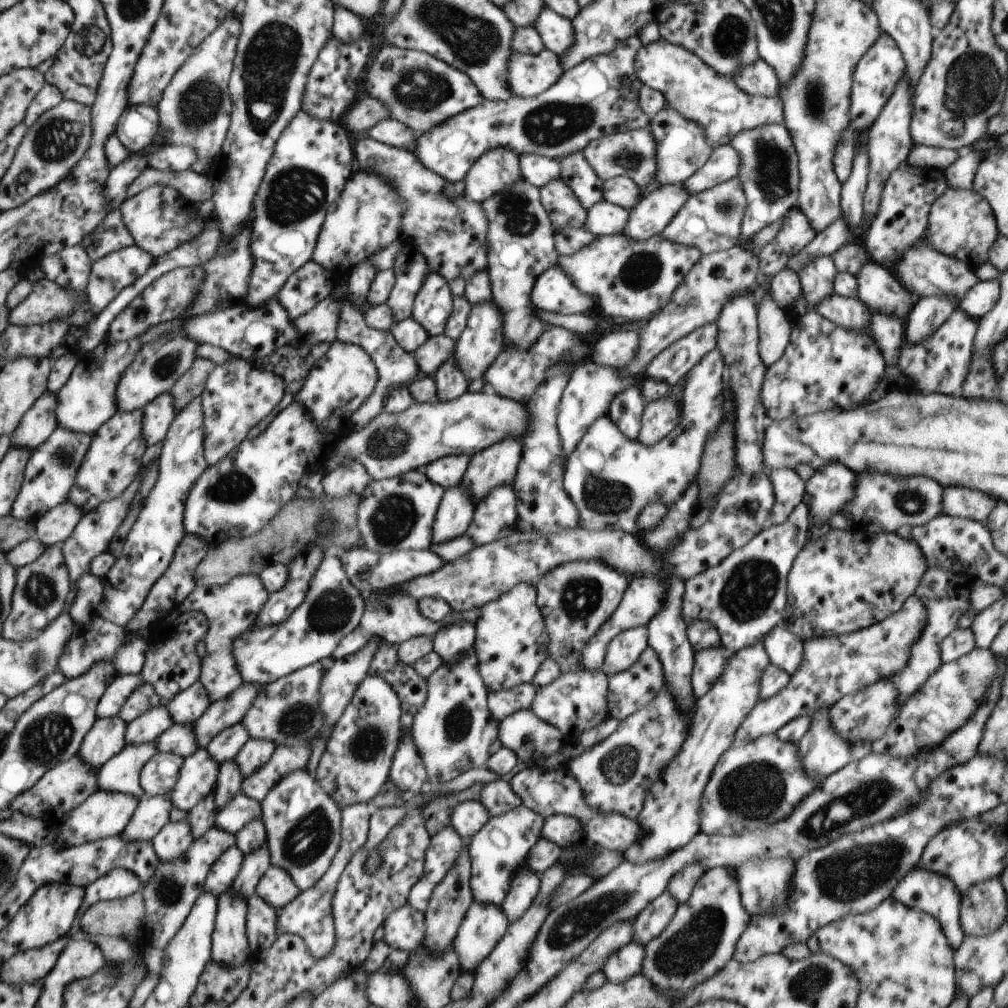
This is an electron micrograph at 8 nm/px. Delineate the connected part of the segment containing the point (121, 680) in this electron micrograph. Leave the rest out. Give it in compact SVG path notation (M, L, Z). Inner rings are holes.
M118 674L100 700L96 710L98 718L112 718L120 714L122 706L143 682L144 678L141 675Z

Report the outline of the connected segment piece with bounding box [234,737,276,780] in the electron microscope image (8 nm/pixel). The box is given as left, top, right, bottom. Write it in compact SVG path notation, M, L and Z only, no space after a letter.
M250 737L234 758L243 780L263 767L270 760L275 748L275 744L269 740Z

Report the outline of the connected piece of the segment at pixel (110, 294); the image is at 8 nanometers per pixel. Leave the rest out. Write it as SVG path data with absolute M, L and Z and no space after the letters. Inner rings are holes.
M134 244L93 261L92 274L85 288L91 312L100 314L123 288L148 272L154 259Z

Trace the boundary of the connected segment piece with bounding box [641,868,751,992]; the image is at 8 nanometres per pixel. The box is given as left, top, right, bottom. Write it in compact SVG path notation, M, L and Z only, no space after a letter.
M730 868L706 869L694 885L690 898L684 904L677 906L677 911L666 928L645 946L641 974L647 976L659 991L693 989L697 984L704 983L726 966L750 919L751 916L747 910L744 910L741 903L737 878L730 874Z

